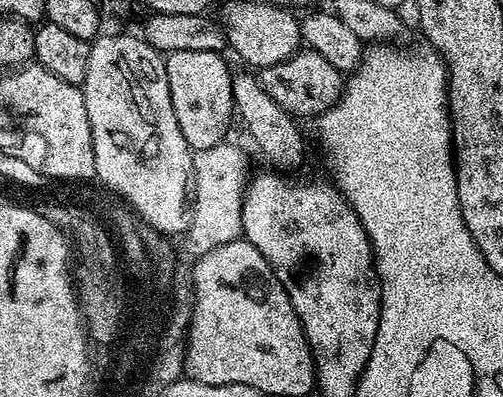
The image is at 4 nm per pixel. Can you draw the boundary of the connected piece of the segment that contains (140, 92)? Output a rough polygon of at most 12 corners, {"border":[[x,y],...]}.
{"border":[[90,43],[95,178],[186,235],[195,155],[164,55]]}

